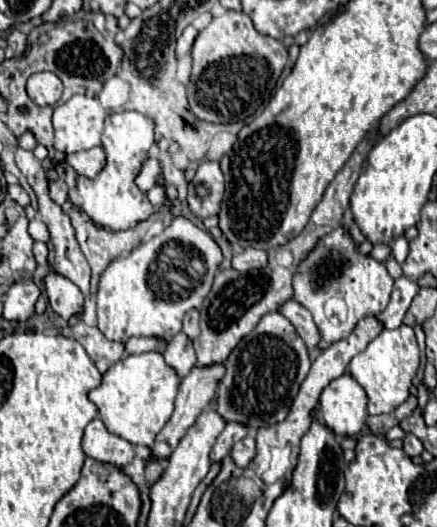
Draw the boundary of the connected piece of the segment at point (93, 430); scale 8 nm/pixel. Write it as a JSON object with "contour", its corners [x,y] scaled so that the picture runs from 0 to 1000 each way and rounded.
{"contour":[[[224,791],[211,795],[192,814],[188,852],[197,867],[265,886],[288,886],[307,871],[307,844],[284,837],[279,829],[256,825]]]}

